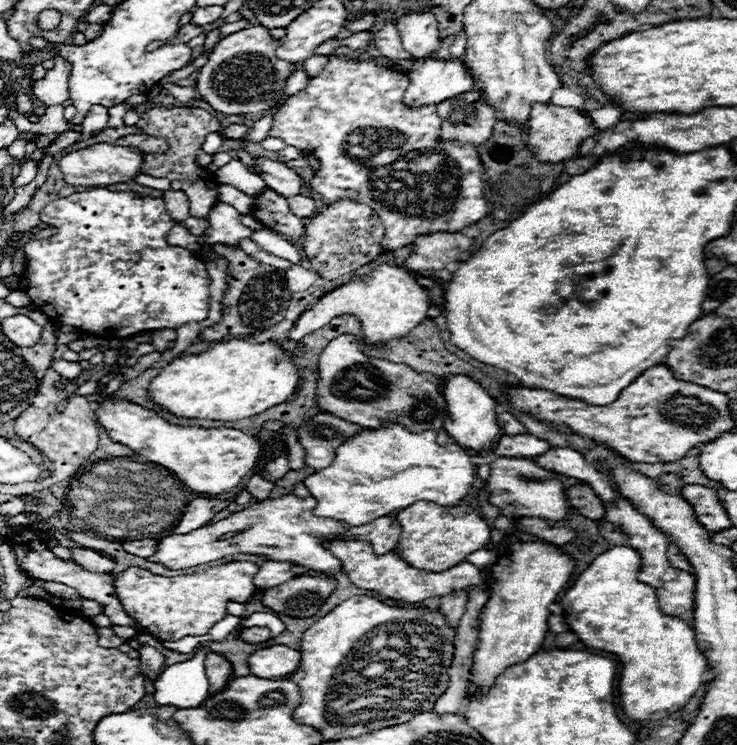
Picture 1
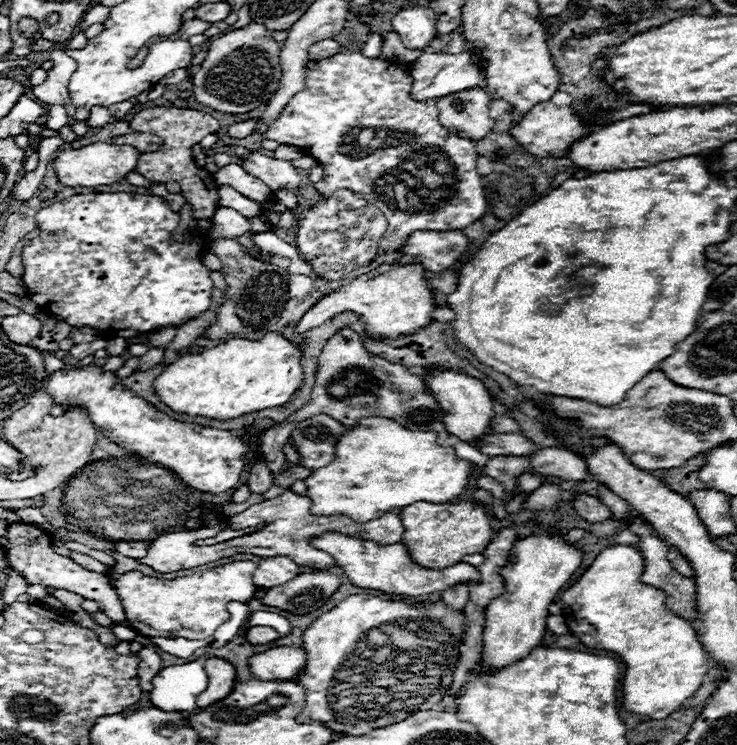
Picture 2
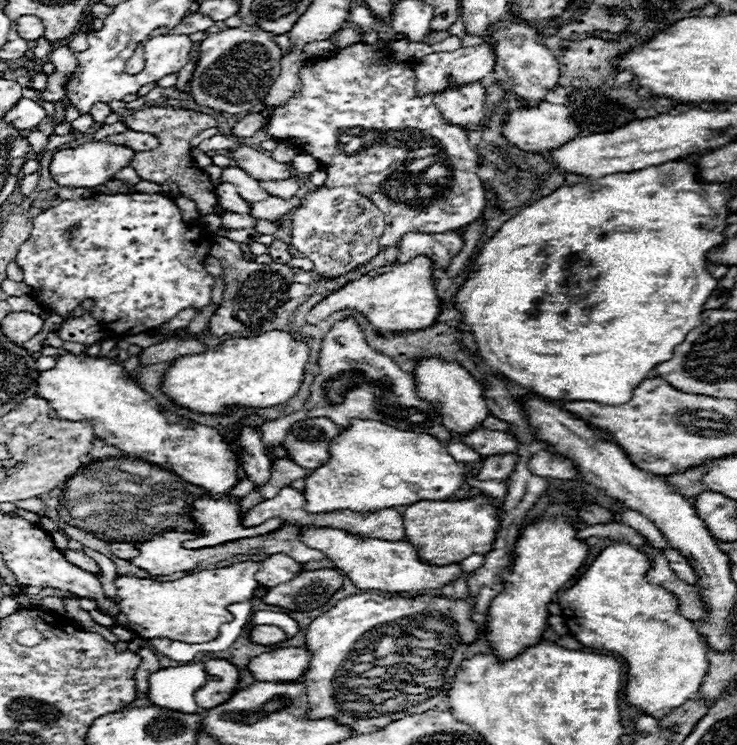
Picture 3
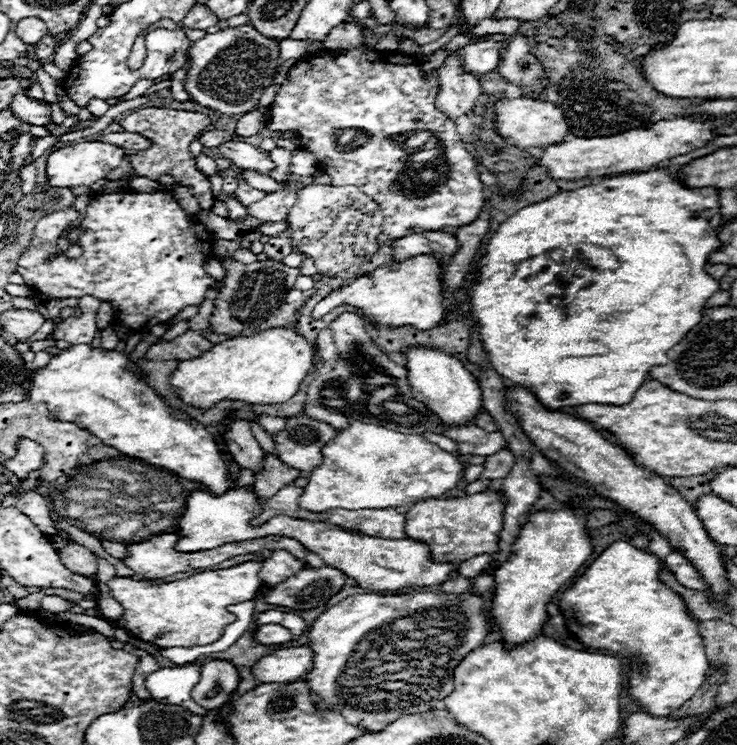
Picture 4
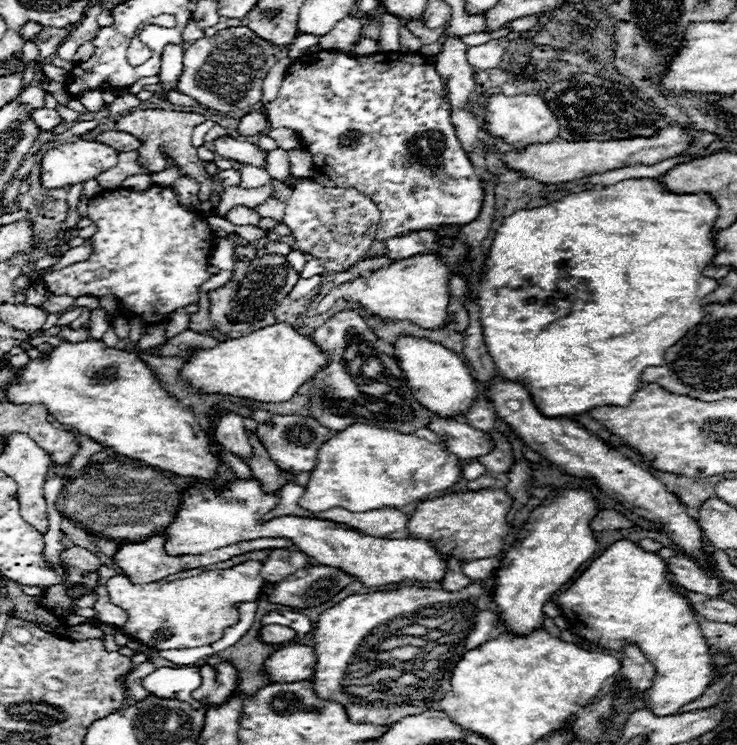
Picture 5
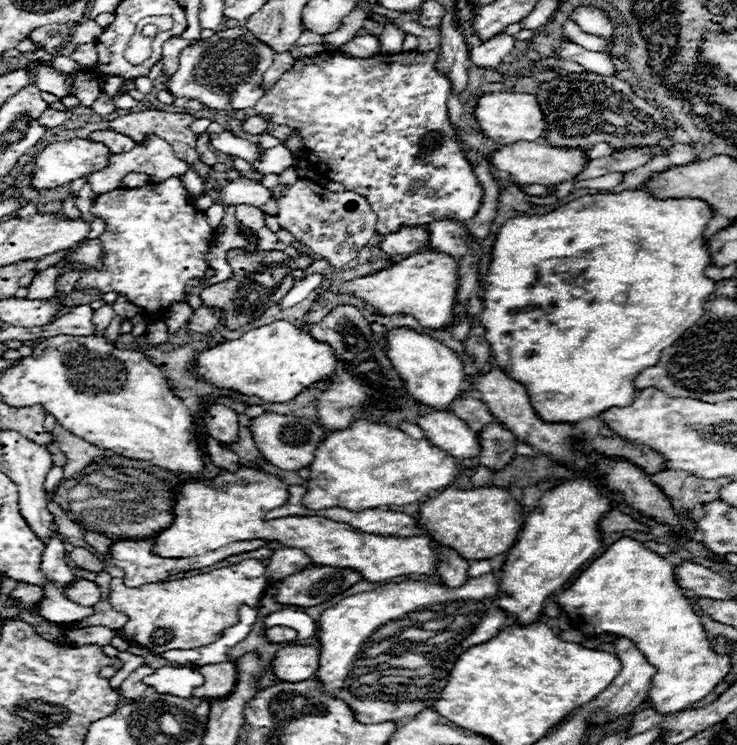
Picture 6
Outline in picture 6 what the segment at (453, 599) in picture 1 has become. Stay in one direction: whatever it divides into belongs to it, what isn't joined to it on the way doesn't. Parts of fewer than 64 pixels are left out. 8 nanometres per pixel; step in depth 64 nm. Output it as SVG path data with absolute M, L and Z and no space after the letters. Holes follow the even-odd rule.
M436 546L436 552L442 558L440 564L438 564L438 572L440 572L442 582L448 588L462 586L468 580L468 562L464 558L460 558L452 548Z

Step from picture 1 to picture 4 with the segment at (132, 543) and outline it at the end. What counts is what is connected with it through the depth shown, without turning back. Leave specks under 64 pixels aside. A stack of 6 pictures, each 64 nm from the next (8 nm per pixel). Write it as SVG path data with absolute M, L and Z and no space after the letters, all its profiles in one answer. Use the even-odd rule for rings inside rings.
M102 540L102 544L104 544L104 550L106 550L110 556L116 556L116 558L126 558L126 556L128 556L126 544L122 544L122 542L108 542L108 540Z

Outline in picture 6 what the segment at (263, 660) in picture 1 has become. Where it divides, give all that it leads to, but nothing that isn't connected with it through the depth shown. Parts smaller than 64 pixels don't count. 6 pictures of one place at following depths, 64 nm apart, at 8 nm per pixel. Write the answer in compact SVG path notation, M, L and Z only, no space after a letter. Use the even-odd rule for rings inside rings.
M286 646L272 660L274 674L282 682L304 682L318 670L320 650L316 646Z

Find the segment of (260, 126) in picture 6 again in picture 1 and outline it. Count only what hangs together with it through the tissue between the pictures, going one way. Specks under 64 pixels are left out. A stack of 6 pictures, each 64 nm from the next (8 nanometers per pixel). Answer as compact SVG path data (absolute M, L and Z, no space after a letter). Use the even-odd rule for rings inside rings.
M230 124L228 128L222 130L222 138L230 138L230 140L240 140L244 138L248 132L248 128L244 124Z

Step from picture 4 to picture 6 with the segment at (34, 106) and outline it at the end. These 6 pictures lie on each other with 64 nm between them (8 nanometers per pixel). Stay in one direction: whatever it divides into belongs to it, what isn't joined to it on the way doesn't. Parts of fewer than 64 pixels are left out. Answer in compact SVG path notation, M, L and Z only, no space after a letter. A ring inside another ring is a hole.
M48 108L46 112L42 112L42 116L38 118L38 122L40 122L44 128L56 128L56 126L62 126L74 112L76 112L74 108L68 108L68 112L58 112L58 110Z

